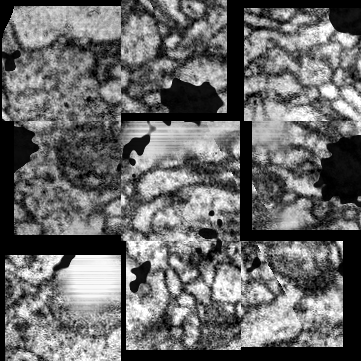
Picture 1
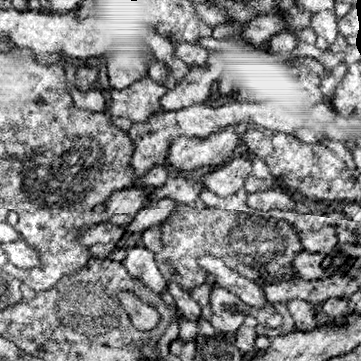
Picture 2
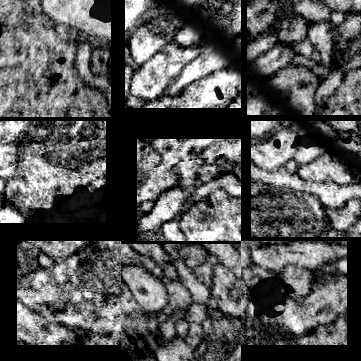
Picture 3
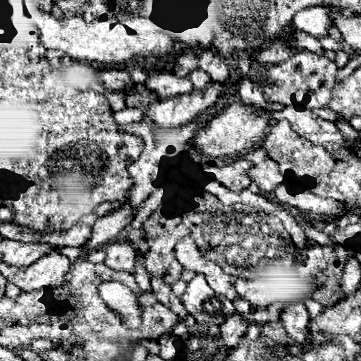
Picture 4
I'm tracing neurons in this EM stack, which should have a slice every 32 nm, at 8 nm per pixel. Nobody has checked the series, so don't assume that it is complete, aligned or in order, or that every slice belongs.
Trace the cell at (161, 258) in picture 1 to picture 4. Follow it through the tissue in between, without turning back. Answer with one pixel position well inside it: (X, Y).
(120, 256)

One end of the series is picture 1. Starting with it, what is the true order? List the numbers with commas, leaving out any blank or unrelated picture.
1, 2, 3, 4

